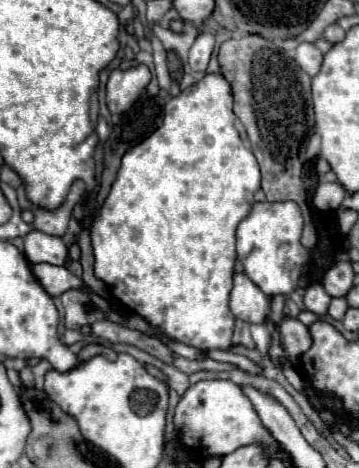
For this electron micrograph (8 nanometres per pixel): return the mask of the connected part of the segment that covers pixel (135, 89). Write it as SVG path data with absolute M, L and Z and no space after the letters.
M139 65L135 69L115 69L109 75L107 81L107 107L111 113L127 113L135 101L147 91L147 85L151 81L151 71L145 65Z

